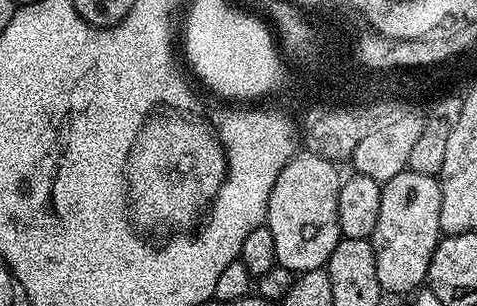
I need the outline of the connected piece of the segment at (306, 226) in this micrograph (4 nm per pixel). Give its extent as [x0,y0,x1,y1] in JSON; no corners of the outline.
[264,151,342,275]

